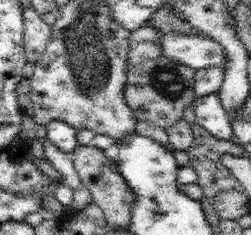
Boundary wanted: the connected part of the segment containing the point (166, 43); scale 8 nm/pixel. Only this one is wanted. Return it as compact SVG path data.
M169 31L160 36L162 54L182 66L194 69L224 67L223 48L208 37L185 36L181 32Z

